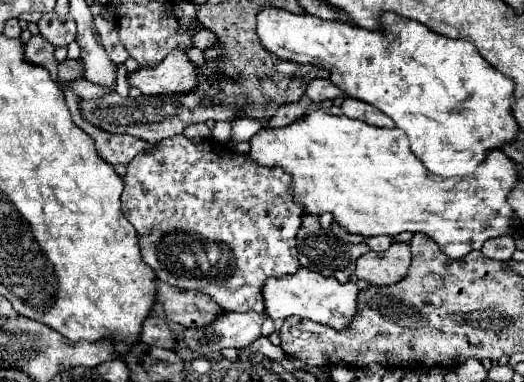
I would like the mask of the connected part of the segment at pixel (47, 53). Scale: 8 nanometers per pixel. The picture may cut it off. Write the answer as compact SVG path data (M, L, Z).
M42 35L32 37L30 43L24 47L24 61L48 69L52 81L58 83L58 75L56 75L58 61L54 59L54 47L52 47L52 45L42 37Z

